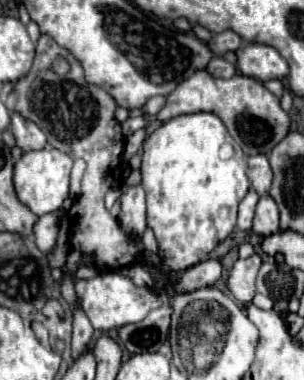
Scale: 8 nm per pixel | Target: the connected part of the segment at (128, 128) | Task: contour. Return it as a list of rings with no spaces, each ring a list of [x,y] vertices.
[[[143,116],[140,117],[130,117],[124,121],[122,126],[122,133],[124,136],[129,136],[135,131],[146,127],[146,121]]]

